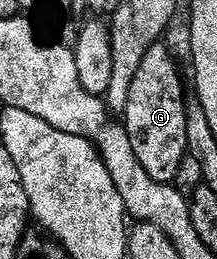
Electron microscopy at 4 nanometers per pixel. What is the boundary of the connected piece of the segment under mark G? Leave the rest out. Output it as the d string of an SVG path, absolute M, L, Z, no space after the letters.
M155 44L146 58L142 58L142 66L138 66L138 74L134 74L128 102L123 105L122 112L126 116L124 120L128 133L132 136L132 143L136 146L138 162L142 162L143 168L156 180L172 182L176 179L176 171L179 170L183 155L190 149L187 126L189 101L184 100L184 80L180 77L180 68L166 44Z

